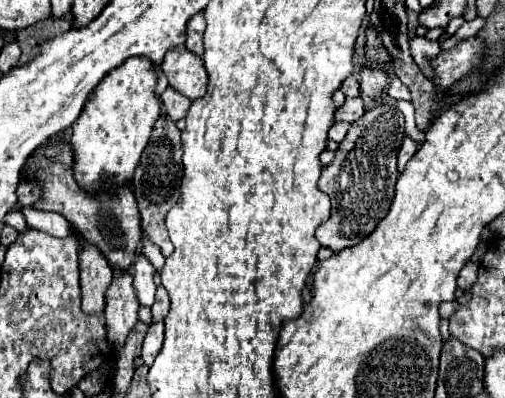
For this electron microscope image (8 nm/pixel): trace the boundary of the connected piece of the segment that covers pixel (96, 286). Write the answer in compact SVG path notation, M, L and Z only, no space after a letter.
M84 241L84 247L78 251L78 263L80 263L80 287L82 287L82 311L84 313L102 313L106 305L106 289L112 283L112 267L100 251L96 251L96 245Z

